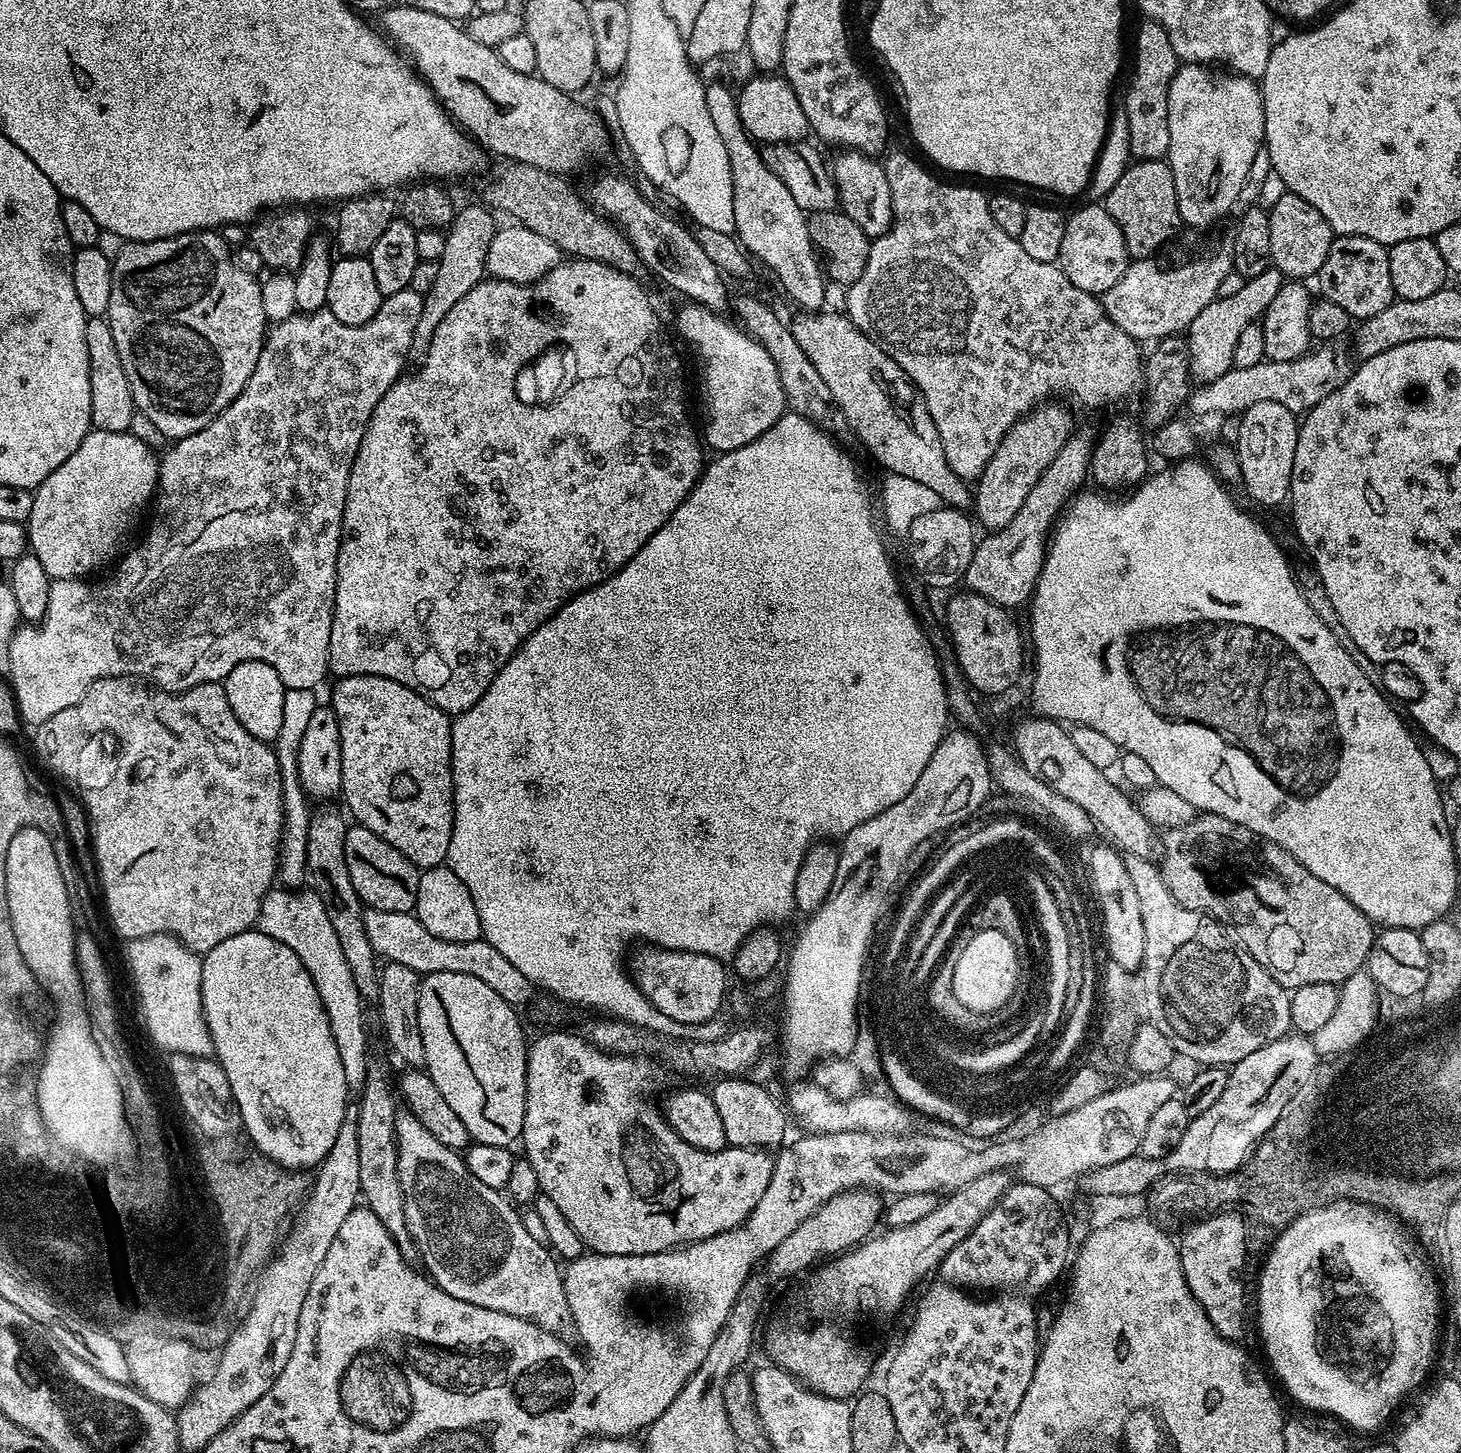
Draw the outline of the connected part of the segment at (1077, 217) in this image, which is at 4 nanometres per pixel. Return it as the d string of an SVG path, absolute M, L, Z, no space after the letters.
M1088 202L1085 205L1085 208L1078 209L1064 221L1058 264L1063 268L1066 278L1078 286L1078 290L1102 294L1110 290L1118 278L1122 278L1129 266L1130 257L1122 238L1122 230L1118 230L1118 222L1114 222L1114 218L1110 218L1110 214L1099 203Z

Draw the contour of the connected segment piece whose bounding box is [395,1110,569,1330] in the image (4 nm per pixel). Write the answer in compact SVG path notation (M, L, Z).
M397 1111L395 1117L398 1182L404 1195L406 1226L432 1283L462 1302L511 1316L527 1317L528 1311L540 1304L541 1318L548 1320L549 1329L556 1330L560 1324L556 1315L567 1317L569 1310L562 1272L556 1269L553 1253L534 1242L521 1213L516 1213L497 1189L474 1178L457 1149L442 1146L413 1112Z

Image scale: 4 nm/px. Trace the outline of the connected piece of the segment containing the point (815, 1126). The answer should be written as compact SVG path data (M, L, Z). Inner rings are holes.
M800 1084L792 1092L793 1117L800 1116L807 1131L812 1134L827 1132L878 1132L881 1135L895 1135L907 1131L911 1115L898 1101L891 1097L861 1094L847 1106L837 1102L827 1087L816 1084Z

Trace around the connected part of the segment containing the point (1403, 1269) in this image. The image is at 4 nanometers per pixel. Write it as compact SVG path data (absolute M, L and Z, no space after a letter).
M1336 1202L1305 1212L1279 1233L1265 1257L1257 1287L1257 1309L1262 1311L1258 1318L1264 1321L1266 1338L1268 1338L1264 1345L1264 1352L1289 1394L1302 1405L1312 1410L1328 1412L1354 1428L1372 1430L1383 1422L1405 1395L1406 1398L1413 1393L1420 1386L1418 1384L1425 1381L1429 1375L1424 1370L1424 1366L1426 1366L1428 1352L1430 1352L1432 1330L1440 1330L1438 1311L1440 1311L1442 1300L1434 1300L1432 1284L1428 1284L1424 1268L1422 1268L1420 1260L1416 1258L1412 1246L1400 1236L1400 1232L1384 1216L1380 1216L1366 1207Z

